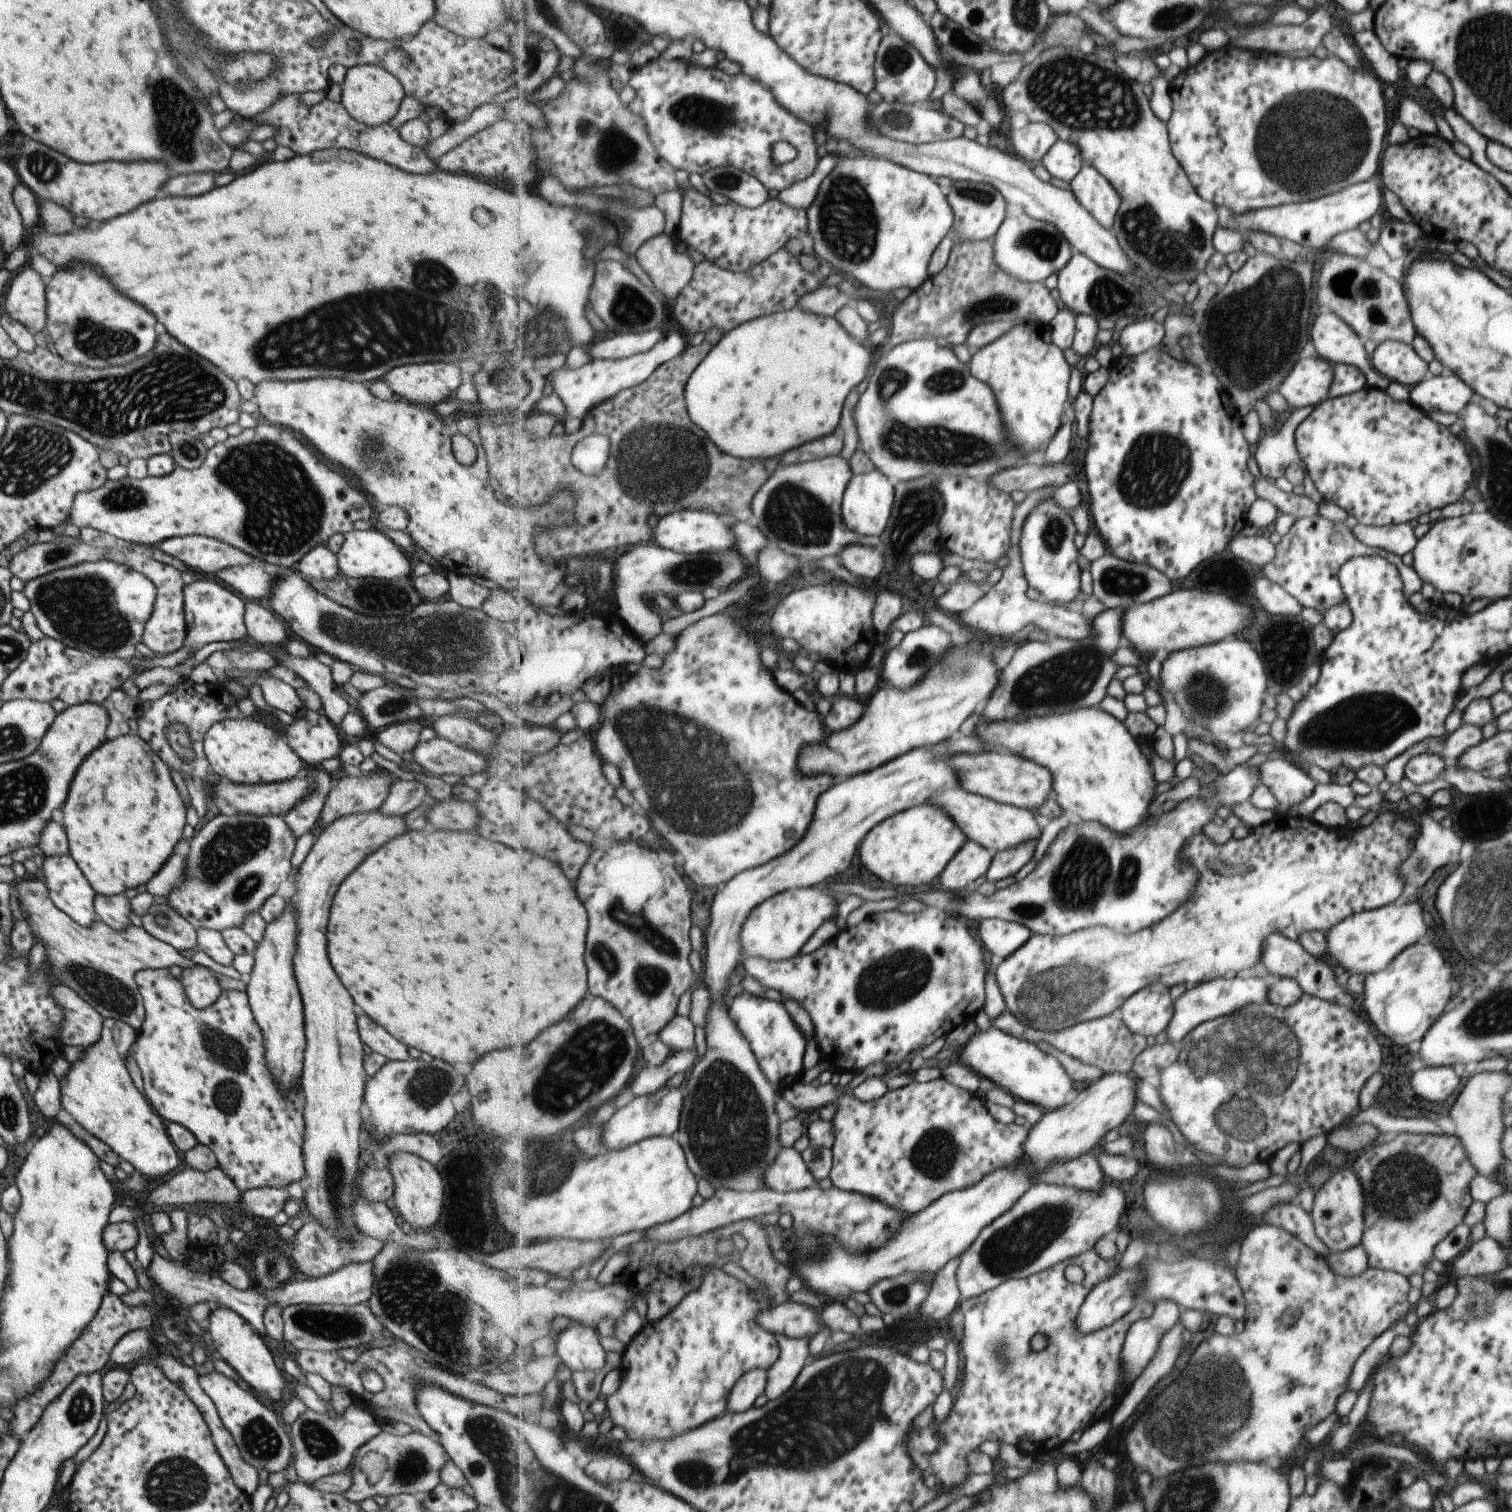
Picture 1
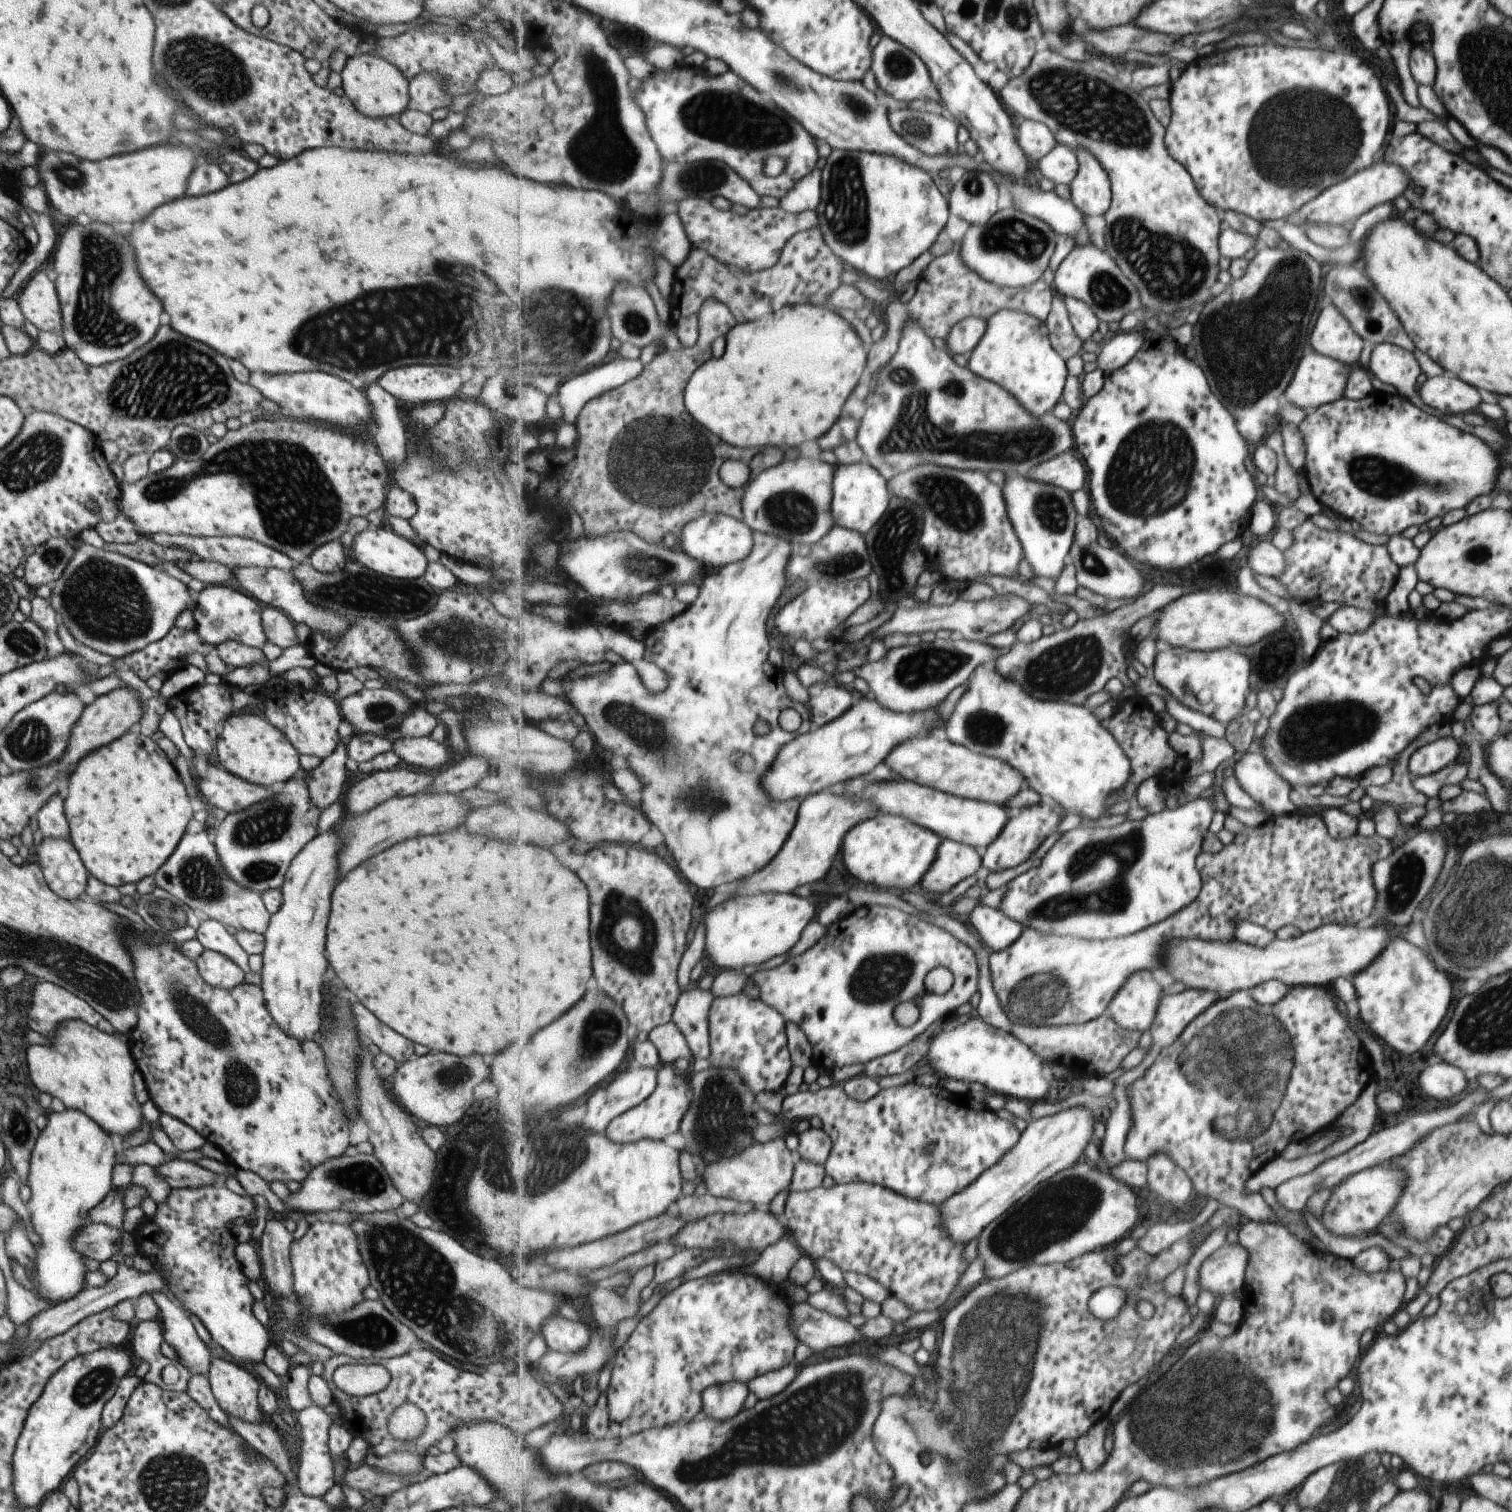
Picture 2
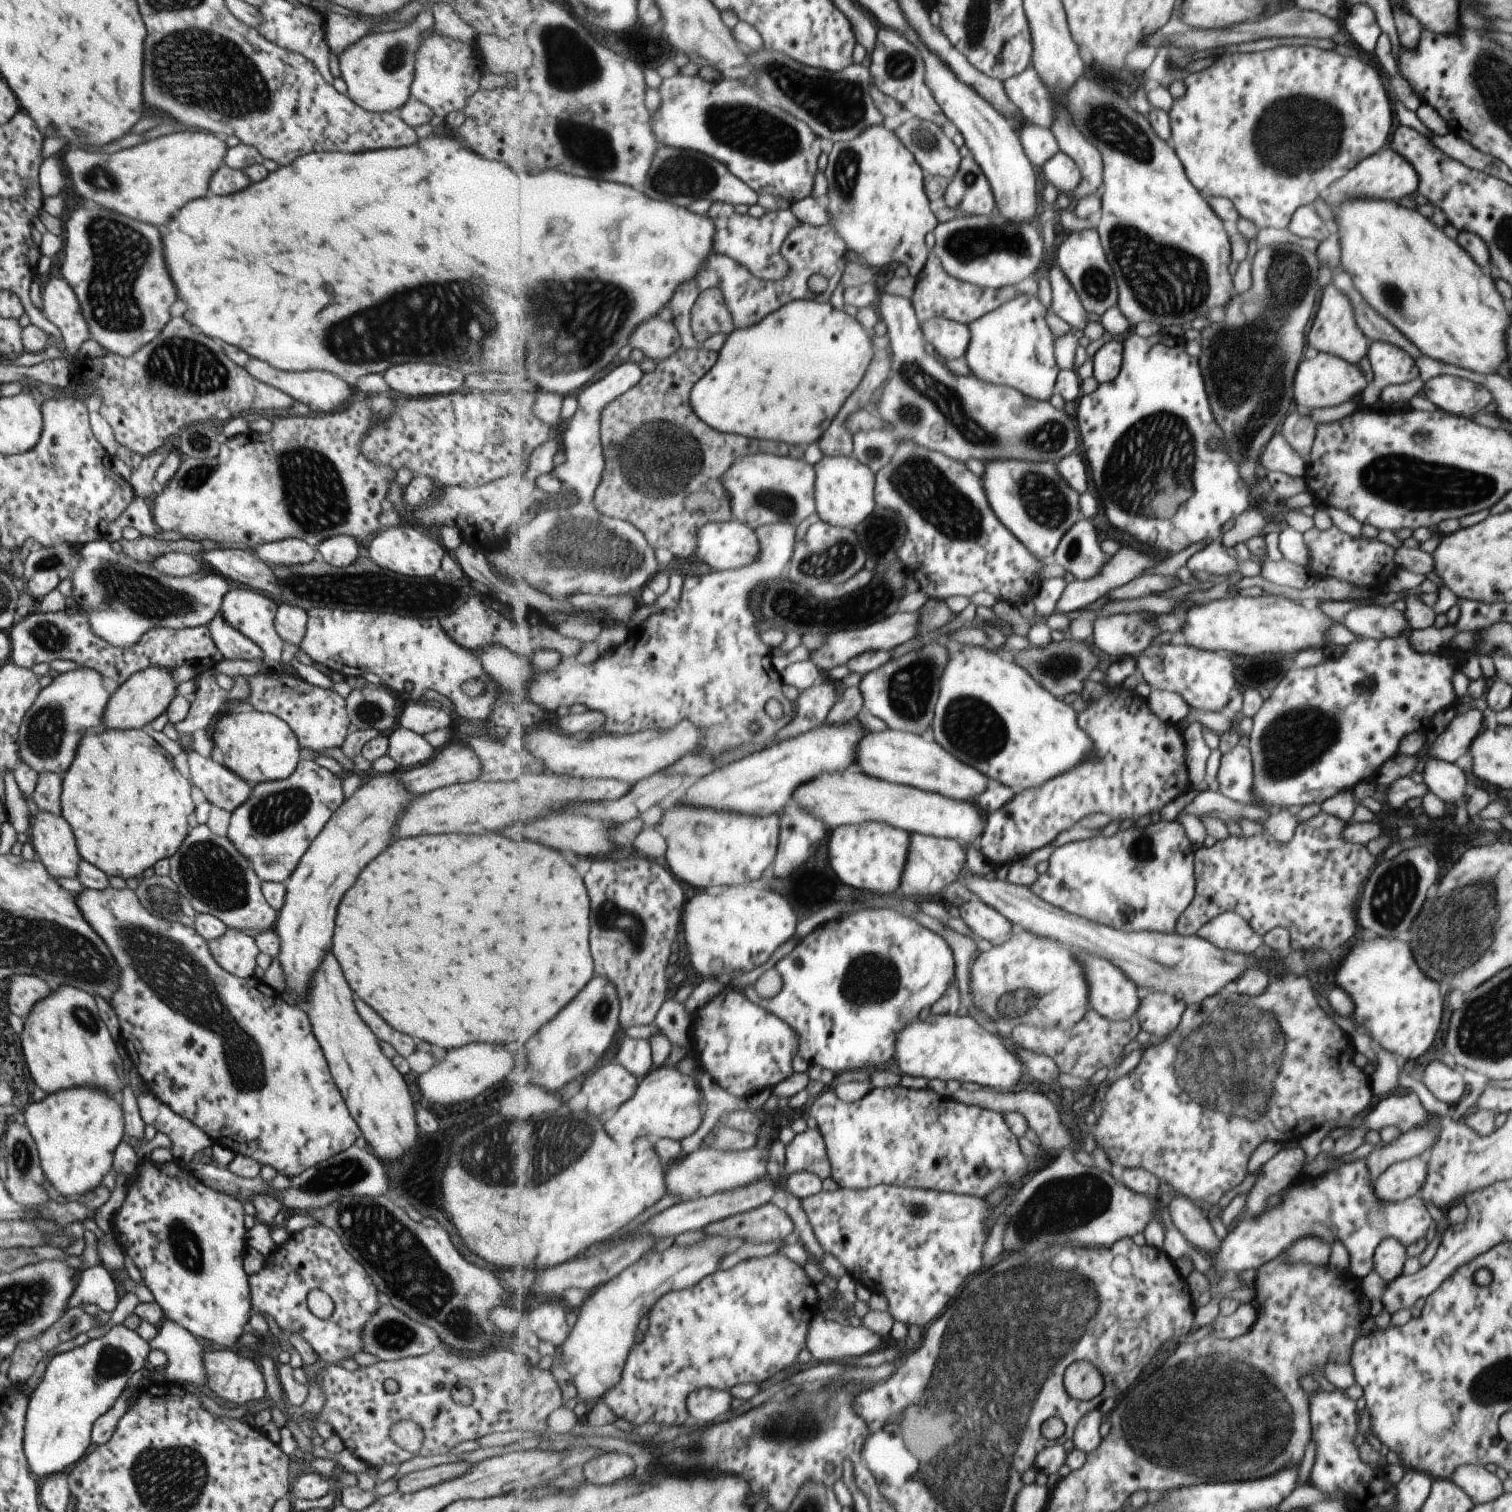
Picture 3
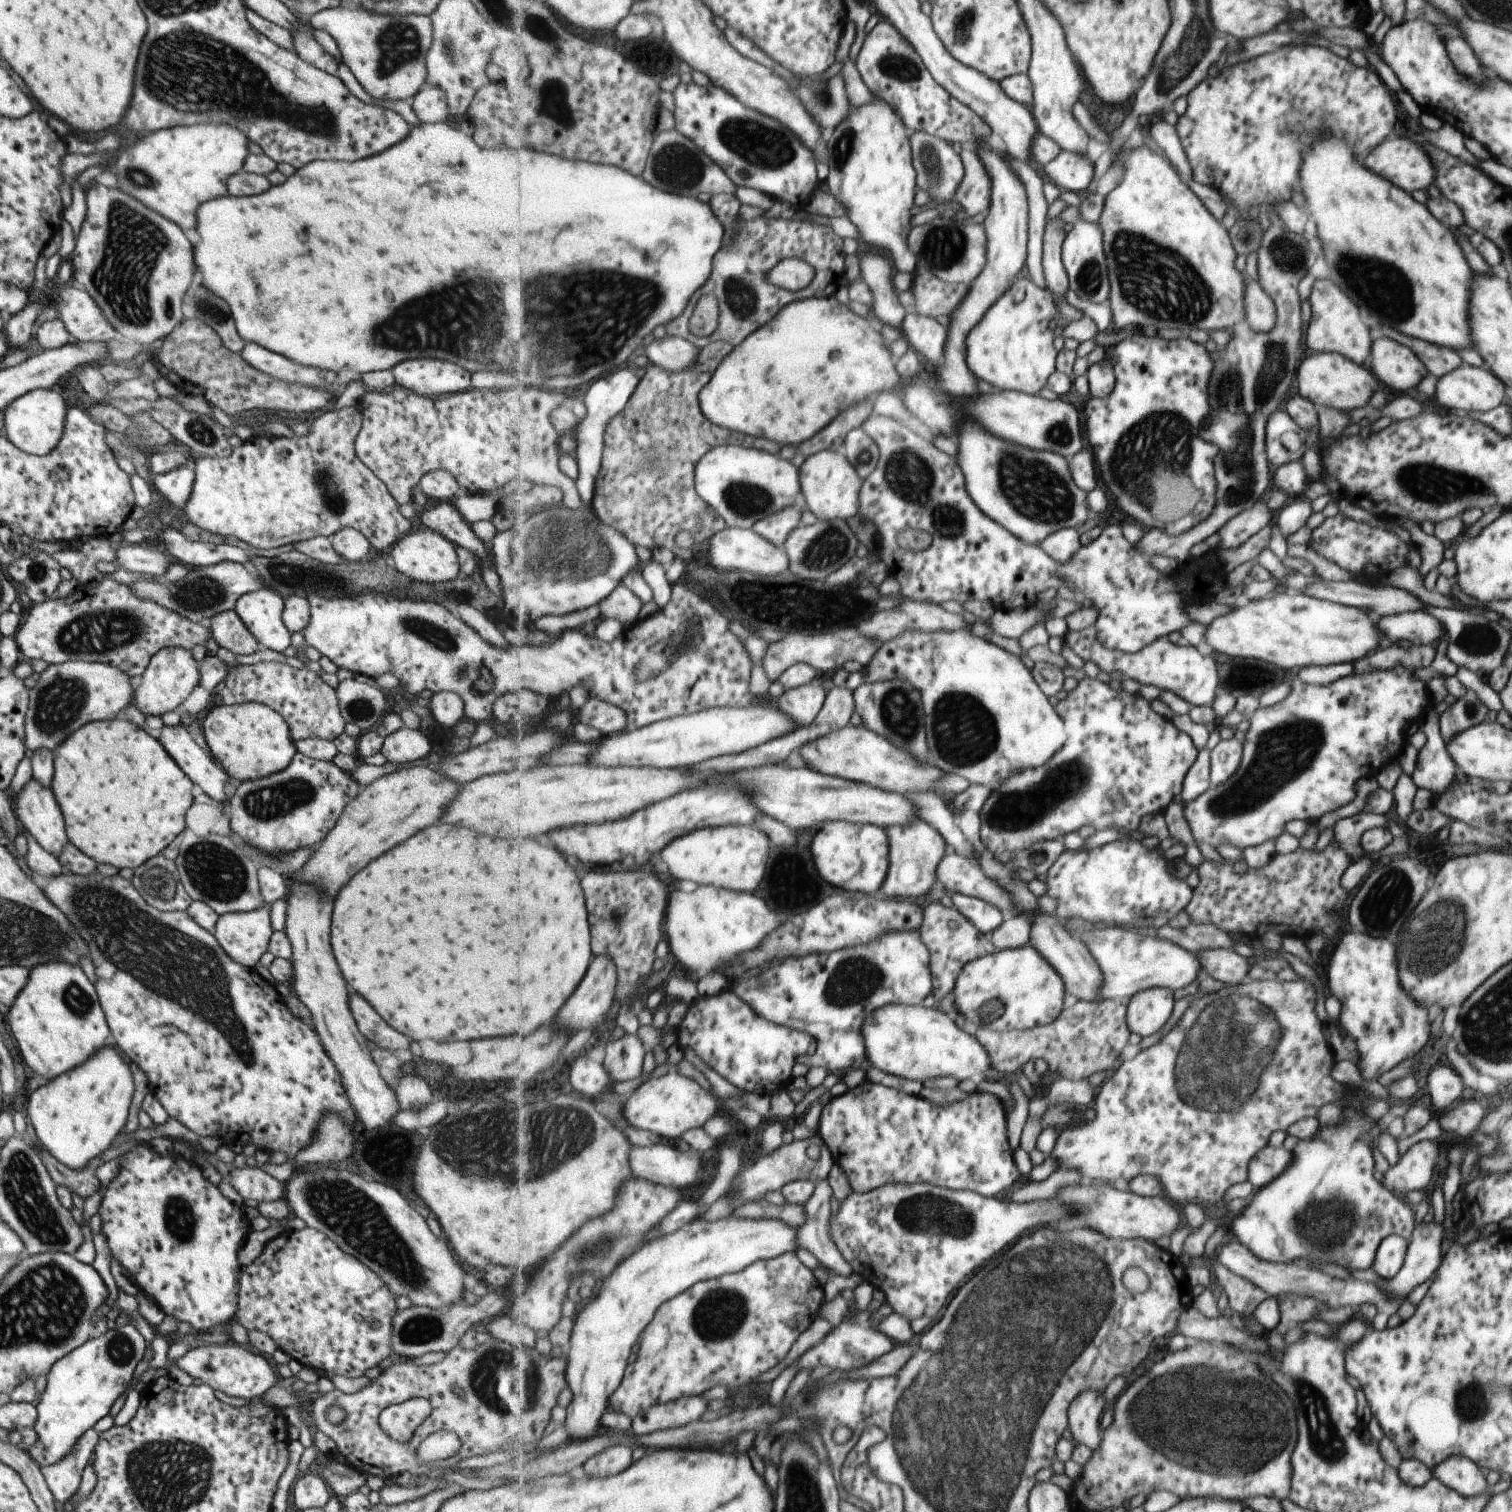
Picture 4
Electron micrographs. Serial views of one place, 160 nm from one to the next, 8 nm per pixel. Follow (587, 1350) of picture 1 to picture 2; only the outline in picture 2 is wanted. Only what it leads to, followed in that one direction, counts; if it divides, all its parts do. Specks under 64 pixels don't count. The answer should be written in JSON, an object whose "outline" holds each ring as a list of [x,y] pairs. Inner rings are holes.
{"outline":[[[555,1312],[545,1321],[541,1333],[548,1349],[563,1353],[585,1348],[591,1338],[587,1322],[569,1320],[559,1312]]]}

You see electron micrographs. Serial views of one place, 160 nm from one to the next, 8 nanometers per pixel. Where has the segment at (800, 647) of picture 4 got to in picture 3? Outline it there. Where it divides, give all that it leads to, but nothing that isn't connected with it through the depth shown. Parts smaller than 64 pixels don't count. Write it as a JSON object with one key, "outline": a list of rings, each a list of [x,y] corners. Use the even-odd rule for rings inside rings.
{"outline":[[[920,611],[909,614],[907,612],[896,612],[892,616],[881,620],[881,622],[872,623],[865,628],[829,634],[825,643],[820,648],[812,651],[810,658],[825,674],[831,668],[842,664],[846,665],[847,662],[861,656],[861,654],[865,654],[865,652],[893,650],[893,648],[911,642],[911,640],[915,640],[916,636],[919,636],[919,618],[921,618]]]}

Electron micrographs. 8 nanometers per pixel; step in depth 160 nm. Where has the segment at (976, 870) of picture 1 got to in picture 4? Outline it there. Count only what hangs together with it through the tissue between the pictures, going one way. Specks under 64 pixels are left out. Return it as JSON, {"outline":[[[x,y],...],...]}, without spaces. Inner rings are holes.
{"outline":[[[915,819],[906,825],[891,825],[886,828],[890,838],[890,869],[880,892],[888,897],[914,899],[929,894],[937,883],[939,863],[946,856],[947,842],[943,835],[923,819]]]}

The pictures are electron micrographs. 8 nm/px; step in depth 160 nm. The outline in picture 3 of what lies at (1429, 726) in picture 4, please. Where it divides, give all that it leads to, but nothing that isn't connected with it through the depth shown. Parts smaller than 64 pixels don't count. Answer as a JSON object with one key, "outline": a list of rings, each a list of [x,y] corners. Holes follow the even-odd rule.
{"outline":[[[1435,758],[1426,762],[1421,776],[1429,793],[1455,807],[1455,824],[1465,824],[1468,820],[1465,796],[1470,794],[1470,788],[1466,784],[1464,773],[1454,763],[1441,762]]]}

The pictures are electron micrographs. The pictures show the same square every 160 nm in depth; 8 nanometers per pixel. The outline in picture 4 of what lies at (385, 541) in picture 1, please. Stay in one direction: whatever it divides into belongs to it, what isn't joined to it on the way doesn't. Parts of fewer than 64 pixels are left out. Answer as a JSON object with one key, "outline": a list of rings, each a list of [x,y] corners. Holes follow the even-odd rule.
{"outline":[[[428,527],[417,528],[415,532],[407,533],[395,541],[389,550],[387,562],[401,574],[422,583],[448,581],[457,577],[459,572],[457,553],[452,542]]]}

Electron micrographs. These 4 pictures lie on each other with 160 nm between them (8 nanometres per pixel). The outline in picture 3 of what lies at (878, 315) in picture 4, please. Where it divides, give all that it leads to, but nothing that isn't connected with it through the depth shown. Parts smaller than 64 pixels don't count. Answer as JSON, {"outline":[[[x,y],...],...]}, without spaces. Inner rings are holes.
{"outline":[[[882,291],[879,310],[888,328],[890,347],[892,348],[892,370],[890,378],[877,402],[877,412],[887,422],[887,428],[859,431],[854,434],[853,457],[869,466],[875,474],[881,472],[897,456],[901,442],[917,442],[927,450],[935,450],[943,455],[965,463],[970,458],[979,460],[1025,460],[1025,462],[1059,461],[1077,452],[1079,432],[1077,424],[1064,409],[1057,410],[1051,402],[1041,401],[1024,395],[1021,391],[1007,385],[997,385],[974,376],[961,376],[947,368],[944,361],[935,352],[927,354],[923,326],[917,320],[915,308],[909,298],[887,294]]]}

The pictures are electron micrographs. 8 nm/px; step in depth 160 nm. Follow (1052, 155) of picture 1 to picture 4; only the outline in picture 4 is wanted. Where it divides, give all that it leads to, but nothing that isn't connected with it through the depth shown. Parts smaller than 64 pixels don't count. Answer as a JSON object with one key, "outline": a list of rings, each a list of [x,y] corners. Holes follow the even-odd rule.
{"outline":[[[1062,149],[1059,156],[1045,165],[1044,172],[1050,182],[1061,190],[1085,192],[1095,174],[1095,166],[1085,153]]]}

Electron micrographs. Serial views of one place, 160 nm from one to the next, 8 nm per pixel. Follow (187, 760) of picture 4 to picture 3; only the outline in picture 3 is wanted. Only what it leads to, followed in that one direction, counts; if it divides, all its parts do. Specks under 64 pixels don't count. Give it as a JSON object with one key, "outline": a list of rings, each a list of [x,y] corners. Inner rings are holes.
{"outline":[[[187,750],[189,778],[193,787],[201,790],[204,800],[229,813],[246,802],[252,787],[211,758]]]}

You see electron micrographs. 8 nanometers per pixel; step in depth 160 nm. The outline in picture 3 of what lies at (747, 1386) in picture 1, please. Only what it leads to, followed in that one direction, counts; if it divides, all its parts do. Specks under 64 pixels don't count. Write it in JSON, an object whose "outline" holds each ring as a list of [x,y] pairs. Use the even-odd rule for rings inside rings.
{"outline":[[[711,1388],[695,1390],[687,1406],[689,1406],[689,1414],[695,1418],[695,1423],[709,1424],[729,1412],[731,1394],[727,1390],[723,1392],[723,1390],[711,1390]]]}

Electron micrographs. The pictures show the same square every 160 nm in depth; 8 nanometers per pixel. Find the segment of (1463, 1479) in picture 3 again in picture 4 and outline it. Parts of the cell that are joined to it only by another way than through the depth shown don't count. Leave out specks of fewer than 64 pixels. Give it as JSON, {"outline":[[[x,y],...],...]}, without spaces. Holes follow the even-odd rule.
{"outline":[[[1455,1455],[1447,1457],[1435,1465],[1432,1476],[1446,1487],[1458,1491],[1460,1495],[1476,1495],[1483,1491],[1490,1492],[1490,1487],[1485,1483],[1479,1467],[1464,1456]]]}

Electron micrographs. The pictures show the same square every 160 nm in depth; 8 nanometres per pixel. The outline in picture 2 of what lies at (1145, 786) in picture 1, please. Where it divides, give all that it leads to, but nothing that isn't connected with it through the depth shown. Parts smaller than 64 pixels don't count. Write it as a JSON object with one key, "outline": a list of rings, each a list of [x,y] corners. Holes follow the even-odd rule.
{"outline":[[[979,665],[966,682],[966,691],[944,726],[947,738],[969,750],[991,758],[1001,759],[1025,777],[1025,784],[1041,796],[1051,798],[1068,812],[1095,820],[1104,815],[1112,804],[1112,796],[1126,785],[1132,762],[1126,751],[1102,721],[1093,716],[1092,709],[1068,702],[1035,698],[1017,681],[1001,674],[995,665]]]}

